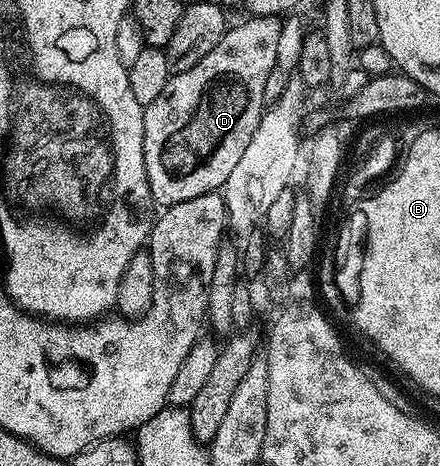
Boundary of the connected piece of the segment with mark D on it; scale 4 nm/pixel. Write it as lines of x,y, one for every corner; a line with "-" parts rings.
248,16
245,19
237,26
229,25
222,40
218,40
213,50
206,52
206,56
202,56
194,68
173,73
166,88
162,88
153,102
144,107
146,176
153,203
157,207
167,208
182,200
194,200
194,196
217,193
226,180
230,180
230,172
234,172
242,152
246,152
254,136
254,128
258,128
258,120
266,109
263,98
265,81
270,70
276,66
281,19
276,16

